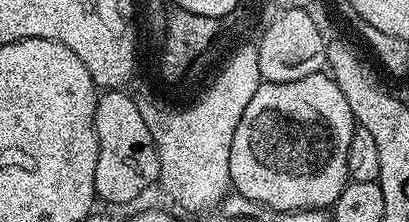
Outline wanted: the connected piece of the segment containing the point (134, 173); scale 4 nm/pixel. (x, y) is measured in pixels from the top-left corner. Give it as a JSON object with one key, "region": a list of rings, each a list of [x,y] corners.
{"region":[[[124,89],[105,90],[95,108],[95,132],[99,144],[99,160],[95,164],[95,192],[100,201],[133,202],[149,185],[159,179],[157,146],[143,124],[137,107],[138,99],[124,94]]]}

